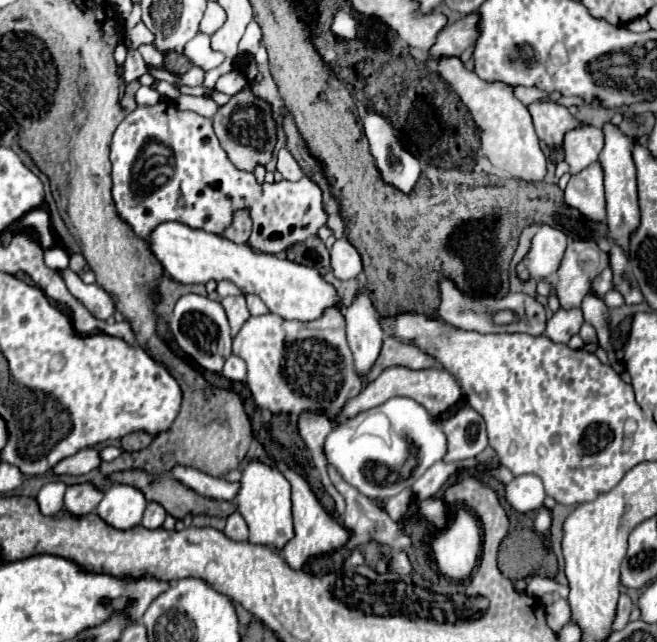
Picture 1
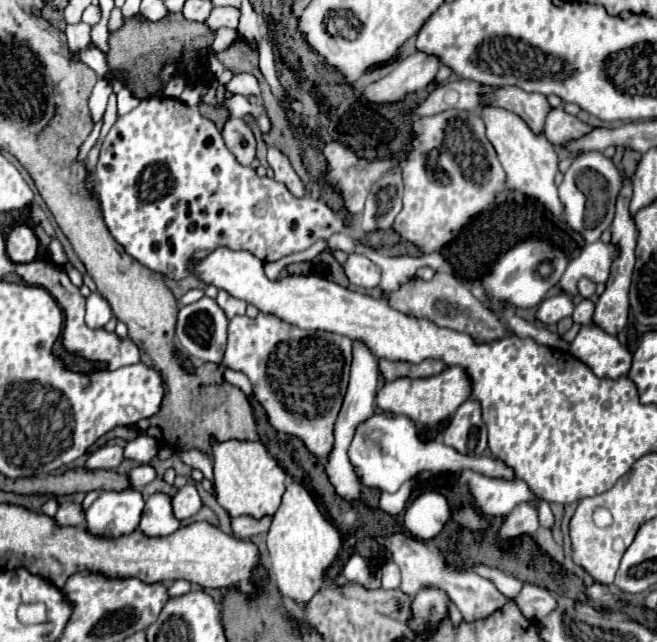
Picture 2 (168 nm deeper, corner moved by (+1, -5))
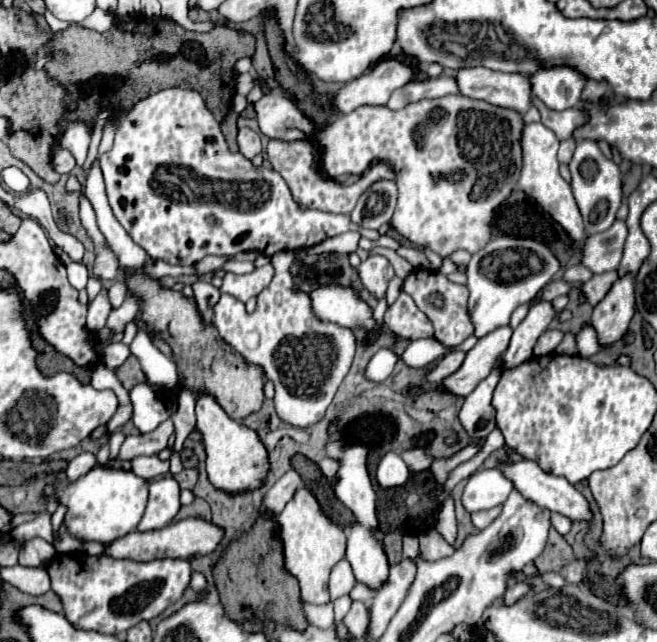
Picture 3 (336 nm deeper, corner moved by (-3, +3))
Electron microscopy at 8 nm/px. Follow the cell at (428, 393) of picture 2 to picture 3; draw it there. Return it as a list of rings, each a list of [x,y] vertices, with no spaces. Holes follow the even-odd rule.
[[[509,325],[499,327],[479,339],[467,353],[463,365],[443,381],[443,387],[453,395],[467,397],[497,365],[497,359],[507,351],[513,329]]]

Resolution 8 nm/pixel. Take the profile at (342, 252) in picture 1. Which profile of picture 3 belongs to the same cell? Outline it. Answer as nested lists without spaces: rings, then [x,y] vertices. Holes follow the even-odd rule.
[[[369,257],[359,265],[359,277],[363,281],[363,287],[375,297],[383,299],[387,291],[387,283],[393,277],[393,267],[389,265],[389,277],[387,277],[387,259],[385,257]]]

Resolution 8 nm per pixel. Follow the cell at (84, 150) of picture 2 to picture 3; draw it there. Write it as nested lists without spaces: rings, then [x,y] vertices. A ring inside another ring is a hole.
[[[62,149],[59,153],[53,156],[52,163],[54,169],[59,174],[69,174],[76,165],[76,161],[72,154],[64,149]]]

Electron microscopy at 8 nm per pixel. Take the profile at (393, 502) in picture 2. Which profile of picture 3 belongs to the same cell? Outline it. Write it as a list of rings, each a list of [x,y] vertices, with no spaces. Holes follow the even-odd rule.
[[[387,451],[381,461],[379,461],[379,467],[377,467],[377,481],[381,487],[389,489],[389,487],[397,487],[397,485],[403,485],[409,477],[409,469],[405,465],[405,461],[393,453],[393,451]]]

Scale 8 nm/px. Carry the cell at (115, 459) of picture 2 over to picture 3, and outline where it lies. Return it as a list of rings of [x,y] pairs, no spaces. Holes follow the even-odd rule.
[[[167,419],[165,423],[161,423],[155,431],[145,433],[145,435],[129,435],[125,439],[125,443],[121,445],[121,451],[117,455],[117,461],[127,461],[139,455],[157,455],[161,449],[167,447],[167,439],[173,435],[173,421]]]

